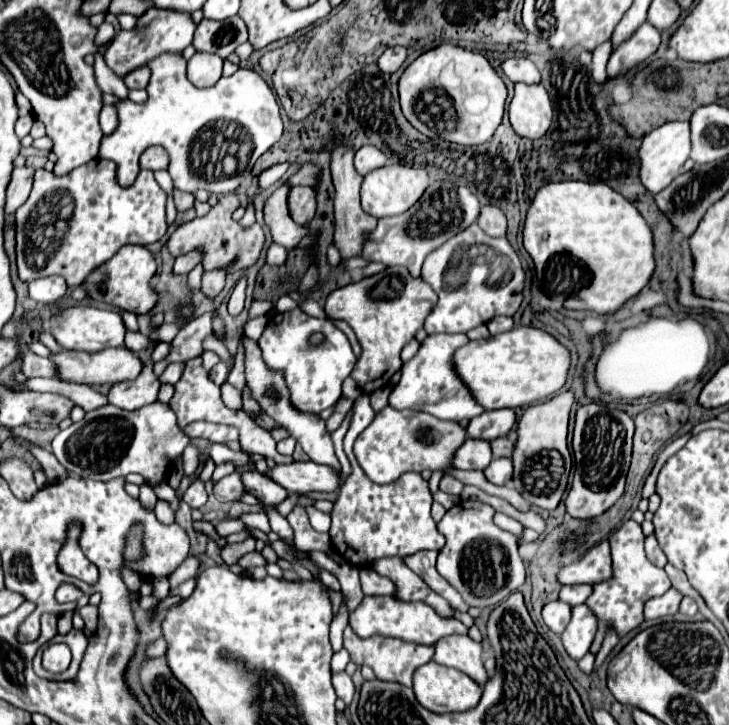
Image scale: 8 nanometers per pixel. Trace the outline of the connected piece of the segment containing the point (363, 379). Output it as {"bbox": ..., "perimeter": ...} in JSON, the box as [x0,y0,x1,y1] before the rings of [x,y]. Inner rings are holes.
{"bbox":[324,268,436,394],"perimeter":[[[388,268],[376,276],[338,288],[328,296],[324,306],[326,316],[330,320],[344,320],[354,330],[362,346],[362,354],[350,374],[362,392],[370,394],[386,386],[376,382],[388,382],[388,378],[402,368],[400,350],[424,326],[424,320],[436,302],[436,292],[422,278],[412,278],[404,268]],[[400,270],[402,276],[398,274]]]}

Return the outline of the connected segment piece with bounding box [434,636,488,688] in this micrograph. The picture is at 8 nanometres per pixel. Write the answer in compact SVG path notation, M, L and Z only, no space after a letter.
M448 636L442 638L434 648L434 660L438 664L452 666L468 674L472 680L478 682L478 686L484 688L484 684L488 682L488 672L482 660L482 644L474 642L470 636Z

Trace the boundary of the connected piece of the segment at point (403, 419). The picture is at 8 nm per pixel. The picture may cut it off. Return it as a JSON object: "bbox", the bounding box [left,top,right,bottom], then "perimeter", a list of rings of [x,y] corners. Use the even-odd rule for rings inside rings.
{"bbox":[354,406,466,484],"perimeter":[[[386,406],[358,436],[354,452],[370,480],[378,484],[388,484],[406,472],[444,470],[452,460],[454,452],[464,444],[464,440],[466,430],[458,422],[438,420],[436,416],[426,412],[394,410],[392,406]]]}

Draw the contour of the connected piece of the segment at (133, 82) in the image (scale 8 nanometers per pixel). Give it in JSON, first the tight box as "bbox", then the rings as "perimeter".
{"bbox":[124,66,150,88],"perimeter":[[[144,66],[142,70],[136,70],[136,72],[132,74],[132,78],[124,78],[124,82],[126,82],[128,88],[146,88],[148,76],[150,76],[148,66]]]}

